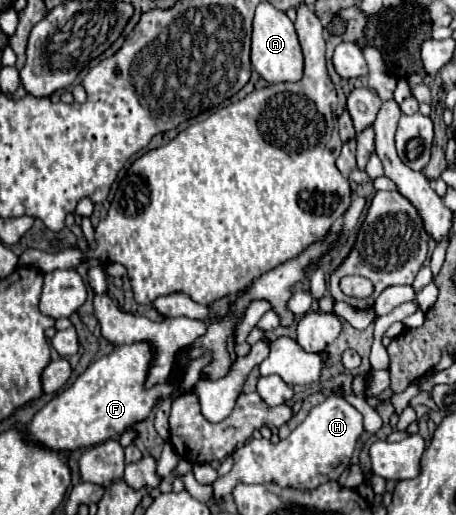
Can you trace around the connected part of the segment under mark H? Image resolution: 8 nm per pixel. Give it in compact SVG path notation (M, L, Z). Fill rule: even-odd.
M326 397L320 405L312 407L308 417L278 445L272 445L268 439L250 439L244 447L234 451L234 469L218 477L212 485L214 499L226 497L232 493L238 481L244 483L270 483L276 481L280 487L296 489L316 489L326 481L336 481L342 471L350 465L350 457L358 443L362 427L362 415L342 397Z

